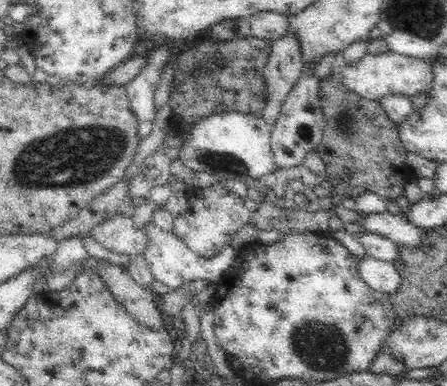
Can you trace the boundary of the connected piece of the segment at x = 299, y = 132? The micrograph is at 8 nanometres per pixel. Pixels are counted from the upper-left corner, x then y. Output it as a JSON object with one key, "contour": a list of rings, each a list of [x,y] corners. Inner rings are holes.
{"contour":[[[317,60],[305,62],[303,72],[299,80],[293,86],[291,92],[280,109],[280,114],[275,126],[271,129],[270,144],[275,165],[282,168],[290,168],[303,164],[310,151],[317,151],[319,143],[323,139],[325,130],[325,116],[321,107],[321,81],[314,74],[314,66]]]}

